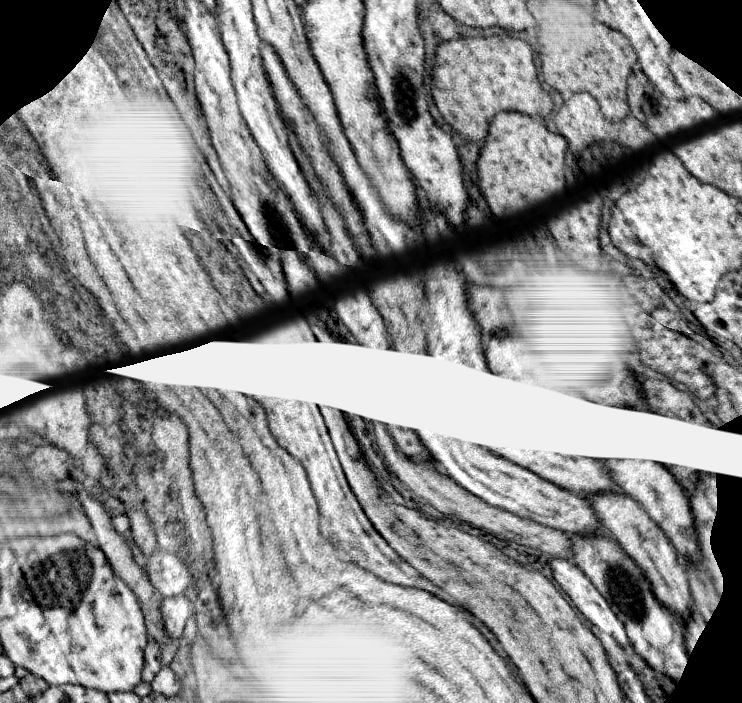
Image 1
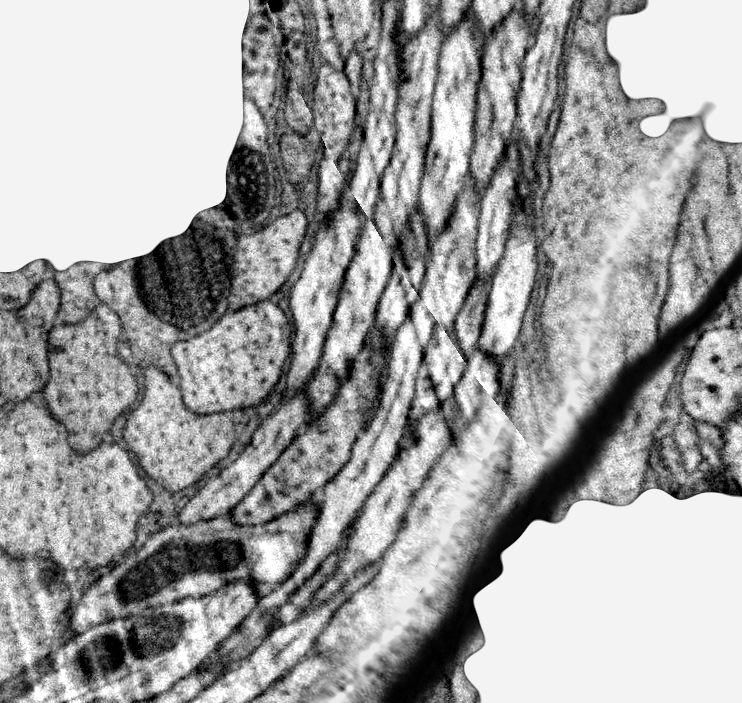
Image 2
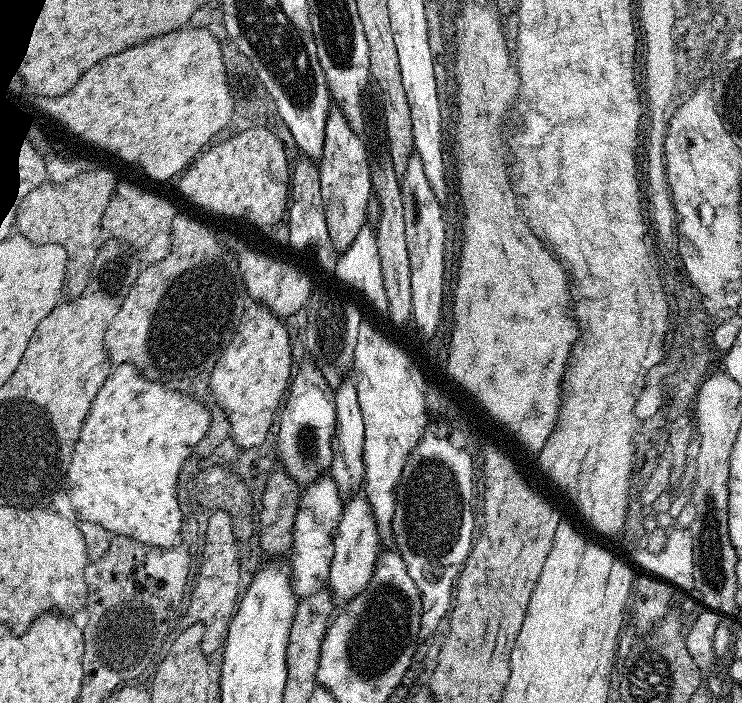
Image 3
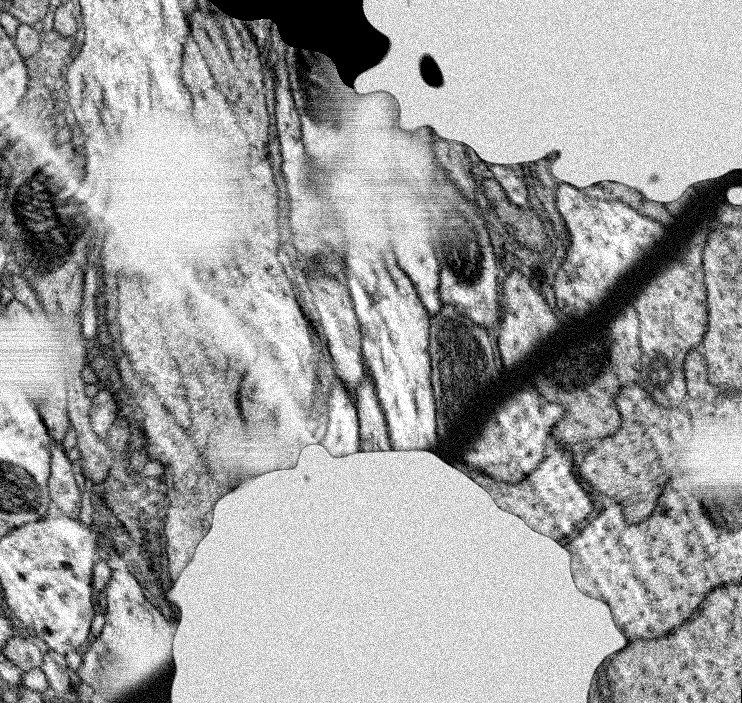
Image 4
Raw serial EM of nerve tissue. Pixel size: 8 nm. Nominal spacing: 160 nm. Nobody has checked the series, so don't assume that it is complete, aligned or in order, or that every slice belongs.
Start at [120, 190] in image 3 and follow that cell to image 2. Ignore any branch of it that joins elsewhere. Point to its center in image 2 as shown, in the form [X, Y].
[85, 356]

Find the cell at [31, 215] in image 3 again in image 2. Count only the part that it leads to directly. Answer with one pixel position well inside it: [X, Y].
[20, 339]

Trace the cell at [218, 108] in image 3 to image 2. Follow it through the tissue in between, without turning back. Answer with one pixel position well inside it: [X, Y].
[34, 496]

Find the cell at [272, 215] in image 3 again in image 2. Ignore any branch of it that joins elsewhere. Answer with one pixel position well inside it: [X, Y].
[176, 448]

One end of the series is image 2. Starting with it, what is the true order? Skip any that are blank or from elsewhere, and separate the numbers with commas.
2, 1, 4, 3

